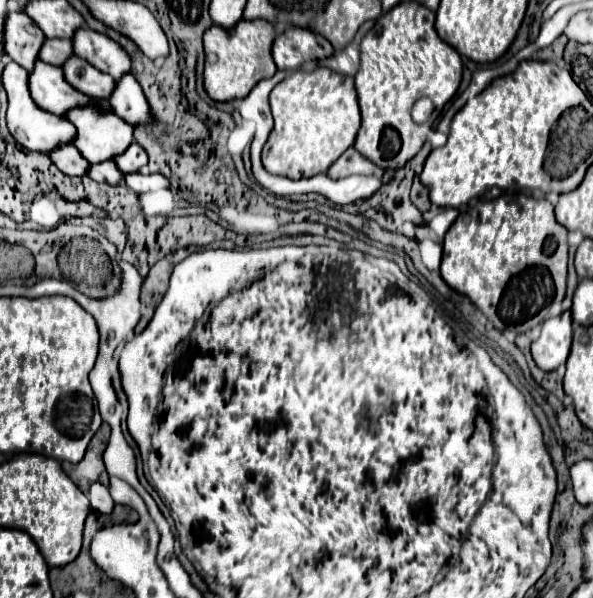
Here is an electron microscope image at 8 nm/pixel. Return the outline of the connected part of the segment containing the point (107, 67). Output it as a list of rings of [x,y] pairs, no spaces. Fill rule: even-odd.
[[[79,29],[73,39],[73,51],[77,57],[83,57],[103,73],[111,75],[115,81],[131,73],[129,53],[105,33],[93,29]]]

